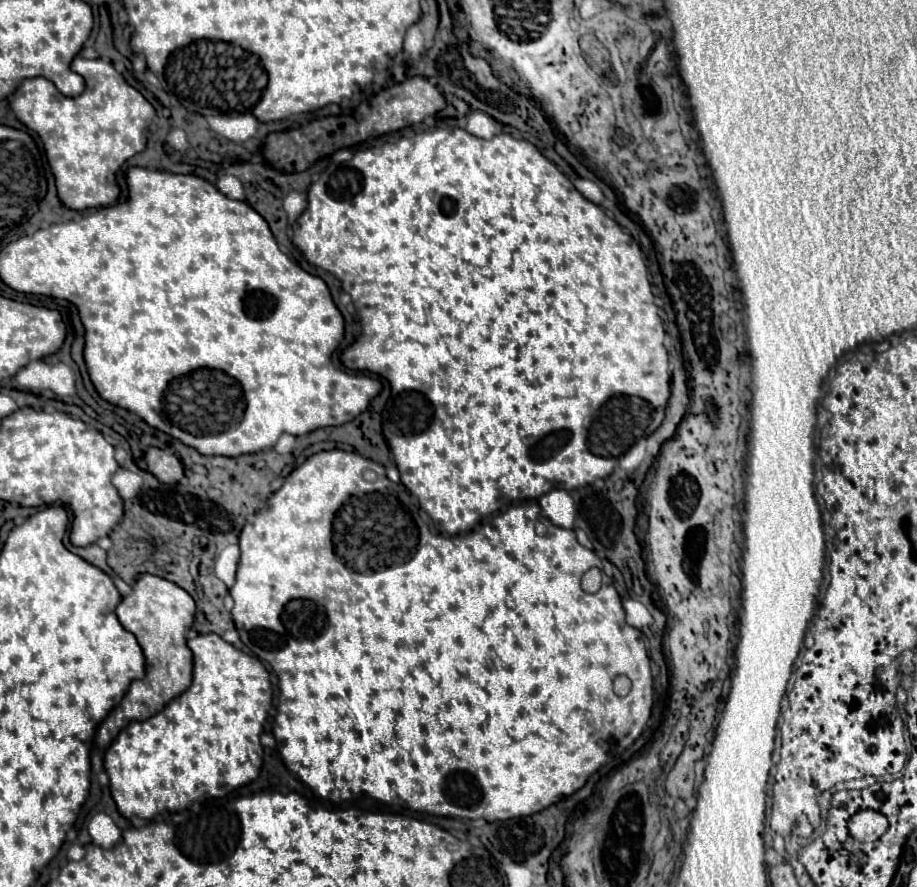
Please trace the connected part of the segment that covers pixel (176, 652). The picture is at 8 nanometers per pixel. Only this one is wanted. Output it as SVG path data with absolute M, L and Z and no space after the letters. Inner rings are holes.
M139 574L131 586L131 594L123 596L115 608L119 622L133 632L145 656L145 678L131 682L127 694L121 700L121 708L127 720L143 722L159 712L161 708L179 696L191 684L193 654L187 648L187 630L195 618L195 600L187 590L171 580L153 574Z

